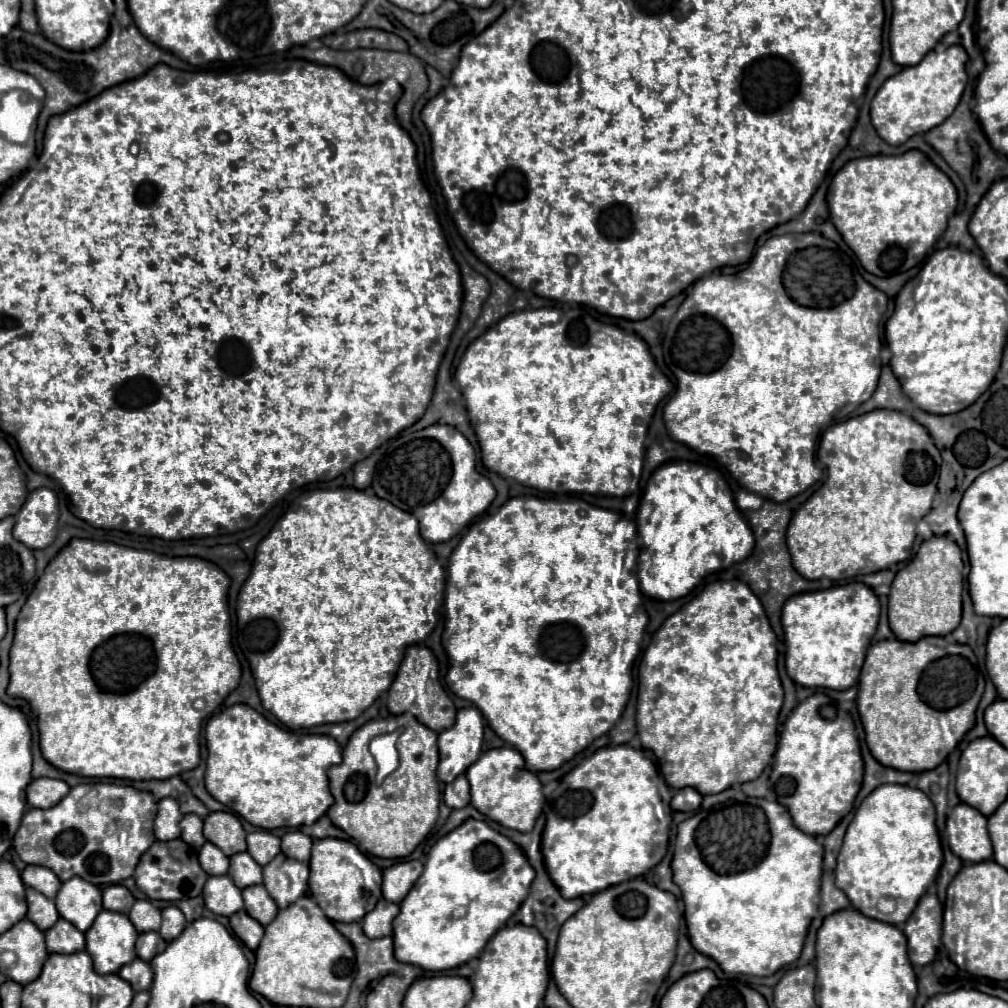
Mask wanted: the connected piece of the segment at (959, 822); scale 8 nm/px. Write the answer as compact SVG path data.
M957 804L947 816L949 848L963 862L983 862L993 856L987 818L969 804Z

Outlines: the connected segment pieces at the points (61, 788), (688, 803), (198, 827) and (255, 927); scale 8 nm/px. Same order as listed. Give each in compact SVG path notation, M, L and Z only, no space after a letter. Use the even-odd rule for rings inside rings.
M35 778L27 786L27 802L33 808L49 808L69 792L69 784L57 778Z
M693 788L677 790L671 800L671 808L677 812L693 812L699 806L701 806L701 794L697 794L697 790Z
M185 814L181 820L181 840L193 846L193 850L199 850L207 840L203 836L203 820L197 814Z
M239 910L235 912L231 918L231 928L235 932L235 936L249 948L249 950L255 950L263 938L263 926L249 918L249 914L245 914L245 910Z

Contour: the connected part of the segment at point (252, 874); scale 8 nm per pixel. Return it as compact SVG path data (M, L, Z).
M239 852L231 856L229 878L233 878L233 882L237 882L239 888L261 884L263 882L261 872L263 868L249 856L249 852Z

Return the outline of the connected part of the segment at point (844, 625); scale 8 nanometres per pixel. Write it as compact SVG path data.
M863 582L801 592L785 602L781 622L787 646L787 674L805 688L847 690L857 684L867 646L877 630L879 600Z

